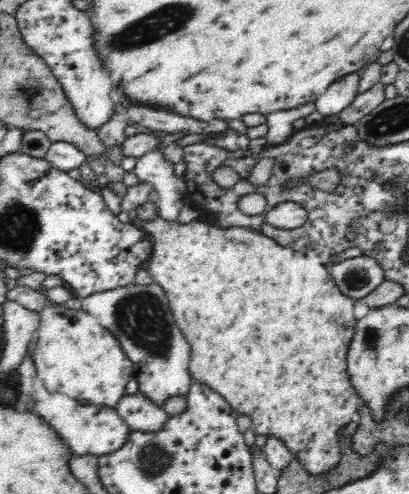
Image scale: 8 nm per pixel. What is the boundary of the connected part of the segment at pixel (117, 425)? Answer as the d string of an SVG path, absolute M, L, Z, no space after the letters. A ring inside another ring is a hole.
M24 356L24 360L18 367L20 374L20 390L34 400L34 410L42 414L60 434L60 438L72 448L76 455L86 456L89 454L103 455L119 449L130 434L131 427L120 416L116 407L100 406L100 404L84 404L76 398L70 398L64 392L50 392L44 384L44 380L38 378L38 369L32 356Z

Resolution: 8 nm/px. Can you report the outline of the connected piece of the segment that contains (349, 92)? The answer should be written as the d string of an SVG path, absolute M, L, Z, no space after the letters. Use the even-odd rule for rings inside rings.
M353 72L335 80L316 101L317 110L324 116L336 116L350 106L361 92L360 75Z

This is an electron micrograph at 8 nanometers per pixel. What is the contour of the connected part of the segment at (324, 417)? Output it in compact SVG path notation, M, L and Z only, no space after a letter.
M158 214L142 224L142 229L149 234L153 244L153 251L146 260L145 267L150 271L153 280L159 282L166 289L170 306L174 310L178 326L184 330L190 346L192 346L192 358L190 358L189 370L192 378L196 381L207 382L214 389L220 391L232 403L232 407L238 414L249 414L252 417L252 427L255 433L270 436L276 434L287 440L288 447L292 449L294 458L299 458L300 462L310 473L320 474L335 466L340 458L340 445L338 444L338 431L340 426L348 424L352 420L352 414L359 411L359 406L364 402L362 393L352 382L352 374L348 370L348 352L352 338L354 338L358 318L356 318L355 299L347 296L336 277L330 272L327 265L314 264L310 258L306 258L304 253L284 246L278 239L272 238L262 225L257 227L252 225L222 226L219 223L212 224L206 220L196 220L191 222L178 222L178 219L168 220Z

